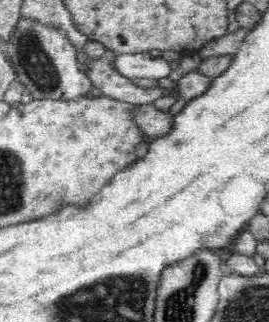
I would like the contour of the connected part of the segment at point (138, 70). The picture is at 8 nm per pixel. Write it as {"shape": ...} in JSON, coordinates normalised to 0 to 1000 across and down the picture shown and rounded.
{"shape":[[[439,171],[420,186],[431,224],[468,242],[617,242],[643,205],[602,177],[554,171]]]}

